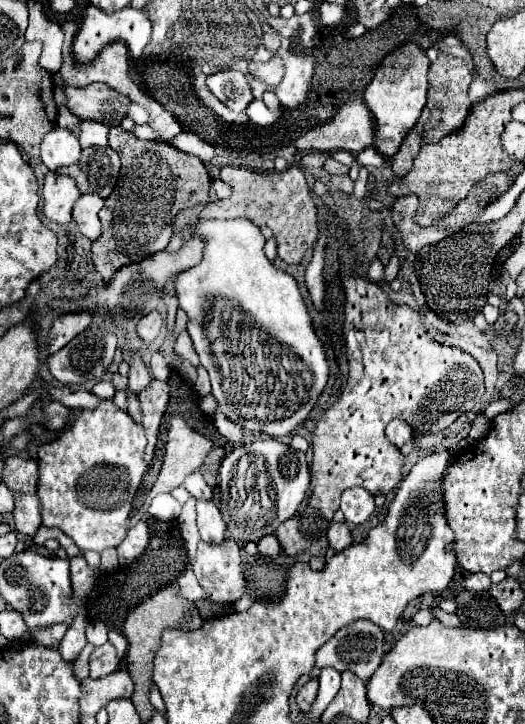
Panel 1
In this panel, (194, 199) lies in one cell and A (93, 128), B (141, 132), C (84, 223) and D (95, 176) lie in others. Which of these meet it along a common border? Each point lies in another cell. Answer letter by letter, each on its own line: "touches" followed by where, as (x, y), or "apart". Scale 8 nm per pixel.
A: touches (107, 135)
B: touches (145, 139)
C: touches (100, 221)
D: touches (119, 169)

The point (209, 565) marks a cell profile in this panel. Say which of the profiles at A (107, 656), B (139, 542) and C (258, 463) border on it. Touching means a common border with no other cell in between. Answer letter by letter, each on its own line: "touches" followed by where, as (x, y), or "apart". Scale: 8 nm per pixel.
A: apart
B: apart
C: touches (234, 538)

